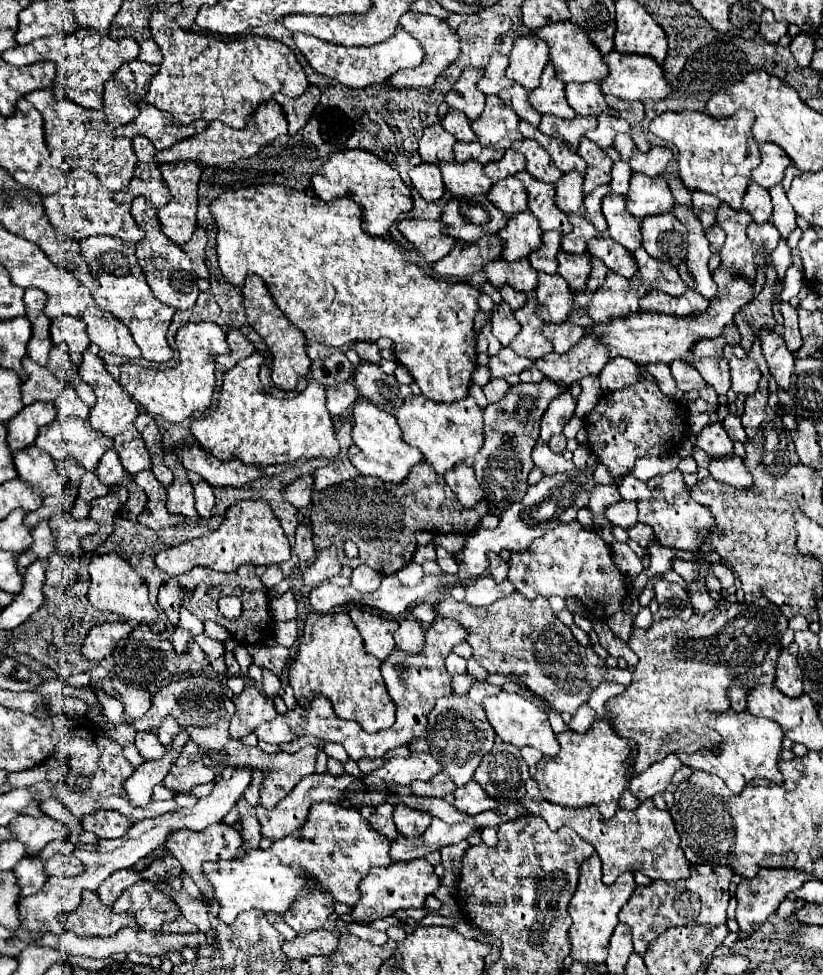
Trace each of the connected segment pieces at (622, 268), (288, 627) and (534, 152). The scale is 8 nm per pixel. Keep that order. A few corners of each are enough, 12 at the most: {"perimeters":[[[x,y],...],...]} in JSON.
{"perimeters":[[[591,238],[587,252],[625,278],[639,272],[633,254],[613,238]],[[277,622],[275,638],[291,648],[297,638],[297,622]],[[519,140],[511,148],[527,158],[527,172],[553,184],[561,170],[539,142]]]}

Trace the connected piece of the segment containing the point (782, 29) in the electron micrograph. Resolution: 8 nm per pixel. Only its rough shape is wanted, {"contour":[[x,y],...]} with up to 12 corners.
{"contour":[[771,10],[761,14],[761,34],[777,44],[787,34],[787,22],[777,22]]}

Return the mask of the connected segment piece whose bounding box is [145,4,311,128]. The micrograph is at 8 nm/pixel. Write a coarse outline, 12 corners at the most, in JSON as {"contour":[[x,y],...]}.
{"contour":[[159,4],[163,62],[145,100],[177,122],[247,126],[261,102],[311,86],[263,36],[185,32]]}

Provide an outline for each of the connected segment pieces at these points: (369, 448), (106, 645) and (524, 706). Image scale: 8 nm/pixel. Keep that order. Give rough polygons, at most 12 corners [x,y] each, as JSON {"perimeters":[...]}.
{"perimeters":[[[353,408],[351,458],[363,476],[403,482],[423,454],[401,438],[393,414]],[[105,622],[89,630],[83,656],[103,660],[133,630],[131,622]],[[519,694],[485,698],[503,742],[559,752],[547,714]]]}

